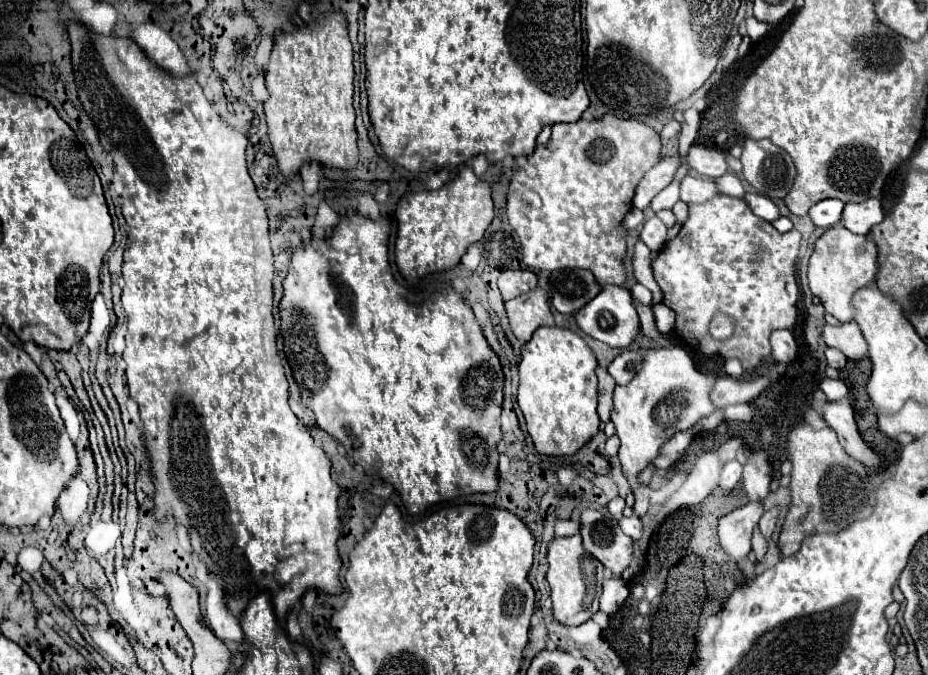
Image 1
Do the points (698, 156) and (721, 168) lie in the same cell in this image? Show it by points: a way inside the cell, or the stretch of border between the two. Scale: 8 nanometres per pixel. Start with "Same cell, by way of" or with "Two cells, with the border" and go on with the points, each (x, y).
Same cell, by way of (710, 163)

